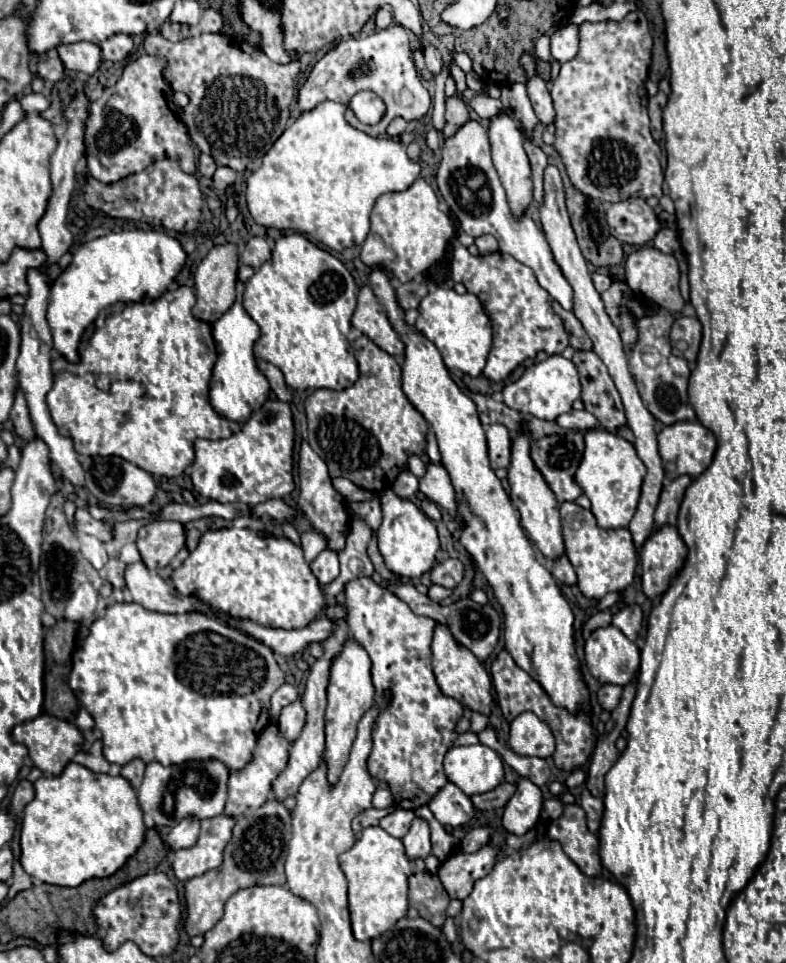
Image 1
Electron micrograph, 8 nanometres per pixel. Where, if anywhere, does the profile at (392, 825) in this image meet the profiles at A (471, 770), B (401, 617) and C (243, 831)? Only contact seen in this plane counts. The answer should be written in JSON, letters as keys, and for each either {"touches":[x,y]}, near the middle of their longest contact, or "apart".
{"A":"apart","B":{"touches":[407,809]},"C":"apart"}

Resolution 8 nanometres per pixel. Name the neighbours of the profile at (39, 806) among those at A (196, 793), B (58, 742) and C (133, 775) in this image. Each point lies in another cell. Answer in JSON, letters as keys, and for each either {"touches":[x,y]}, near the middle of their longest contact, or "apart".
{"A":{"touches":[138,802]},"B":{"touches":[58,774]},"C":{"touches":[128,780]}}

